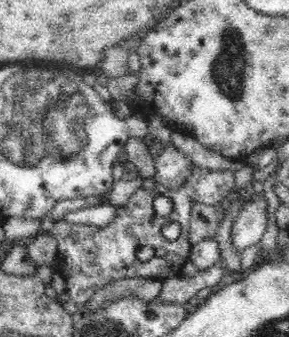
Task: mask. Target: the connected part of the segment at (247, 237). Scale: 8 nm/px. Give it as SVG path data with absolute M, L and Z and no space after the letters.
M249 190L249 195L248 202L244 203L242 212L231 228L232 242L238 251L258 244L266 232L268 222L266 198L256 196L251 190Z

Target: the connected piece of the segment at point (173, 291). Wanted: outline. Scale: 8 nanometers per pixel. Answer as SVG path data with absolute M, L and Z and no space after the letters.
M218 262L204 272L189 277L181 274L163 279L158 301L168 304L192 304L200 299L208 290L222 280L224 263Z

